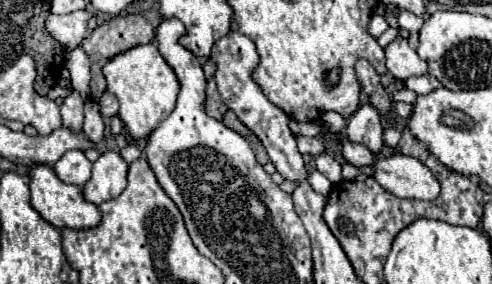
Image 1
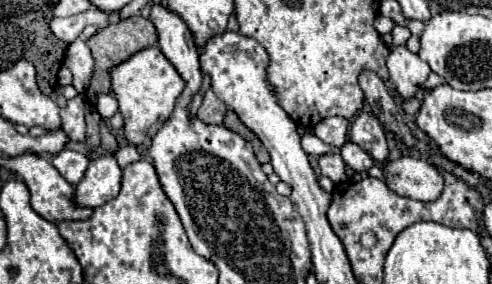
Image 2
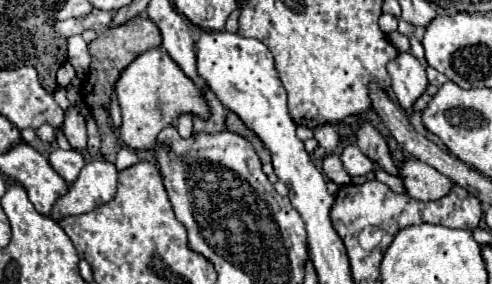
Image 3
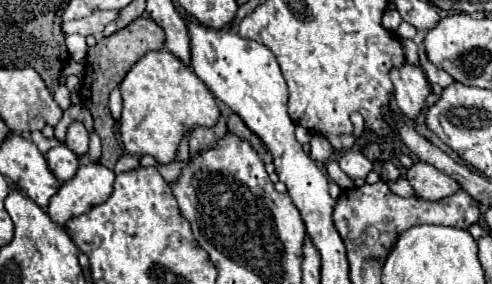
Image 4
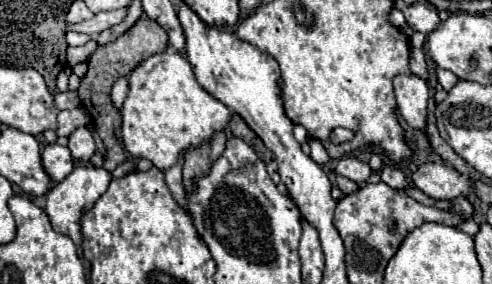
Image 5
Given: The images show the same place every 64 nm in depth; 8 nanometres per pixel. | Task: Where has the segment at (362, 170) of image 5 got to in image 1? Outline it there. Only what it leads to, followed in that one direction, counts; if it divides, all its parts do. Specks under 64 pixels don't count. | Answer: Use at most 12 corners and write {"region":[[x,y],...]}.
{"region":[[342,142],[342,156],[354,166],[370,166],[376,156],[364,144]]}

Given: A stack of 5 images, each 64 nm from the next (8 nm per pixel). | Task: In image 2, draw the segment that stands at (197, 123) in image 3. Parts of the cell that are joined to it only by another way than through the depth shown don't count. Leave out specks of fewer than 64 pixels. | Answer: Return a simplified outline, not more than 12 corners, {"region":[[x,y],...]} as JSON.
{"region":[[208,88],[196,114],[208,124],[222,124],[226,104]]}

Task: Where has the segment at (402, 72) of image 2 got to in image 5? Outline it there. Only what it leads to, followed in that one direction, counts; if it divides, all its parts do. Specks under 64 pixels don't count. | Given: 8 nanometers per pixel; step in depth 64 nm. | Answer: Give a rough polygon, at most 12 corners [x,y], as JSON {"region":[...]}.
{"region":[[416,74],[394,78],[398,110],[424,130],[430,90]]}

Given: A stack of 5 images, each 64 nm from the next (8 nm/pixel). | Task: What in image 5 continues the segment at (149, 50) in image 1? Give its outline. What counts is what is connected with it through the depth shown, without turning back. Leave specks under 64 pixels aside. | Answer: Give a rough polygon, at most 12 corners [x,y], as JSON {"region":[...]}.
{"region":[[178,52],[142,60],[120,110],[124,148],[170,168],[226,128]]}

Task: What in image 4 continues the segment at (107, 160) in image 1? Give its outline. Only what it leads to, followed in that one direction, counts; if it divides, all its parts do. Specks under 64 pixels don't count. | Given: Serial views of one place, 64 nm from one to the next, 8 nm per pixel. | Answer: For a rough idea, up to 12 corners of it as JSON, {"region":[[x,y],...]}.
{"region":[[86,162],[48,204],[64,226],[112,196],[114,172]]}

